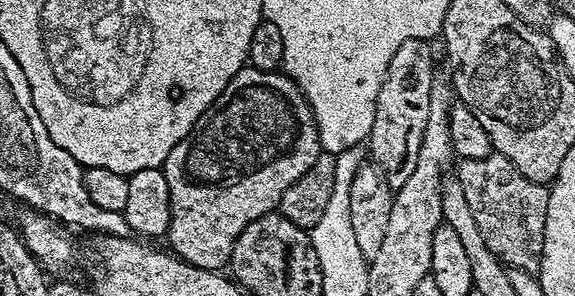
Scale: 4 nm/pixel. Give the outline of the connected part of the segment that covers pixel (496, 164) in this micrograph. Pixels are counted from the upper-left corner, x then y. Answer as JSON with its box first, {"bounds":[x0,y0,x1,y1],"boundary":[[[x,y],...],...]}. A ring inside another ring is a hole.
{"bounds":[456,152,549,272],"boundary":[[[495,152],[490,153],[488,158],[484,159],[461,159],[457,168],[456,178],[461,182],[464,198],[467,199],[468,206],[471,207],[476,226],[479,227],[480,234],[483,235],[488,248],[507,267],[517,271],[530,272],[530,256],[526,256],[526,252],[522,252],[522,248],[543,250],[543,240],[538,240],[538,236],[534,236],[534,232],[538,232],[538,224],[544,224],[546,221],[542,214],[547,214],[547,210],[542,210],[542,208],[547,208],[549,189],[545,185],[524,178],[503,155]]]}

